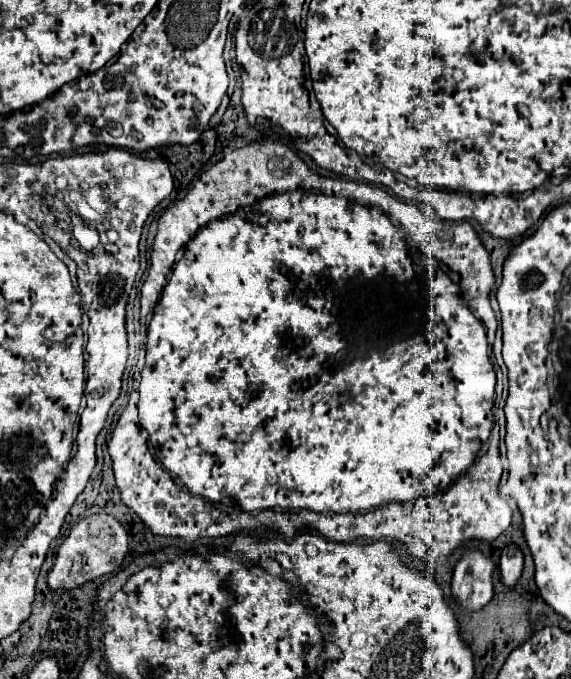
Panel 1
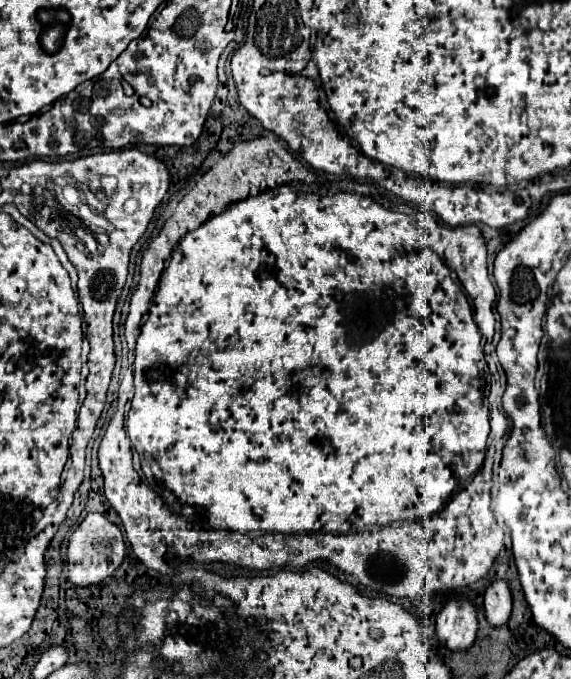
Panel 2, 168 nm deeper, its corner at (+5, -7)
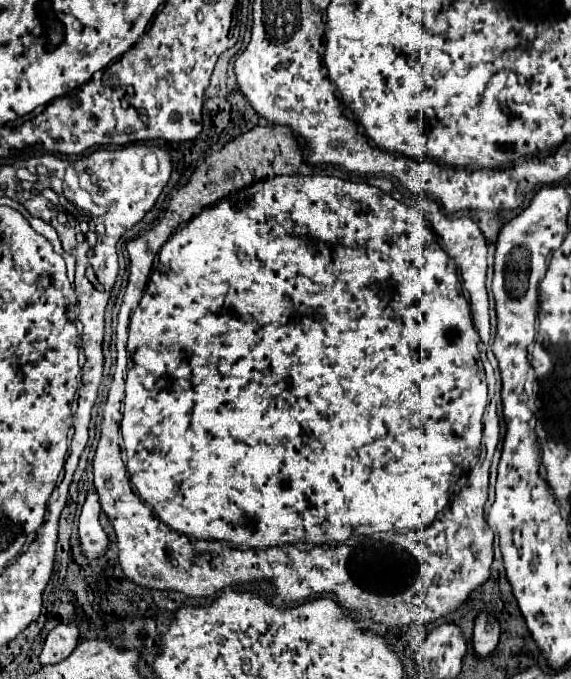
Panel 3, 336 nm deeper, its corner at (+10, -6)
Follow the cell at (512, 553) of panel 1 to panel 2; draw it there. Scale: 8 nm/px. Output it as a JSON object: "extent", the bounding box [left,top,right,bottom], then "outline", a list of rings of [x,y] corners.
{"extent":[484,580,512,628],"outline":[[[504,580],[494,582],[486,594],[484,594],[484,610],[486,610],[486,622],[492,628],[500,628],[508,622],[510,610],[512,610],[512,596],[510,588]]]}

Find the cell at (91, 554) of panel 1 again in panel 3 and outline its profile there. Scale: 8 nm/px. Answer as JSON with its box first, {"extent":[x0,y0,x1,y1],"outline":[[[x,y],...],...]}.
{"extent":[79,493,109,561],"outline":[[[89,493],[79,517],[79,547],[81,553],[91,561],[103,557],[109,549],[109,537],[99,523],[99,513],[99,497],[95,493]]]}

